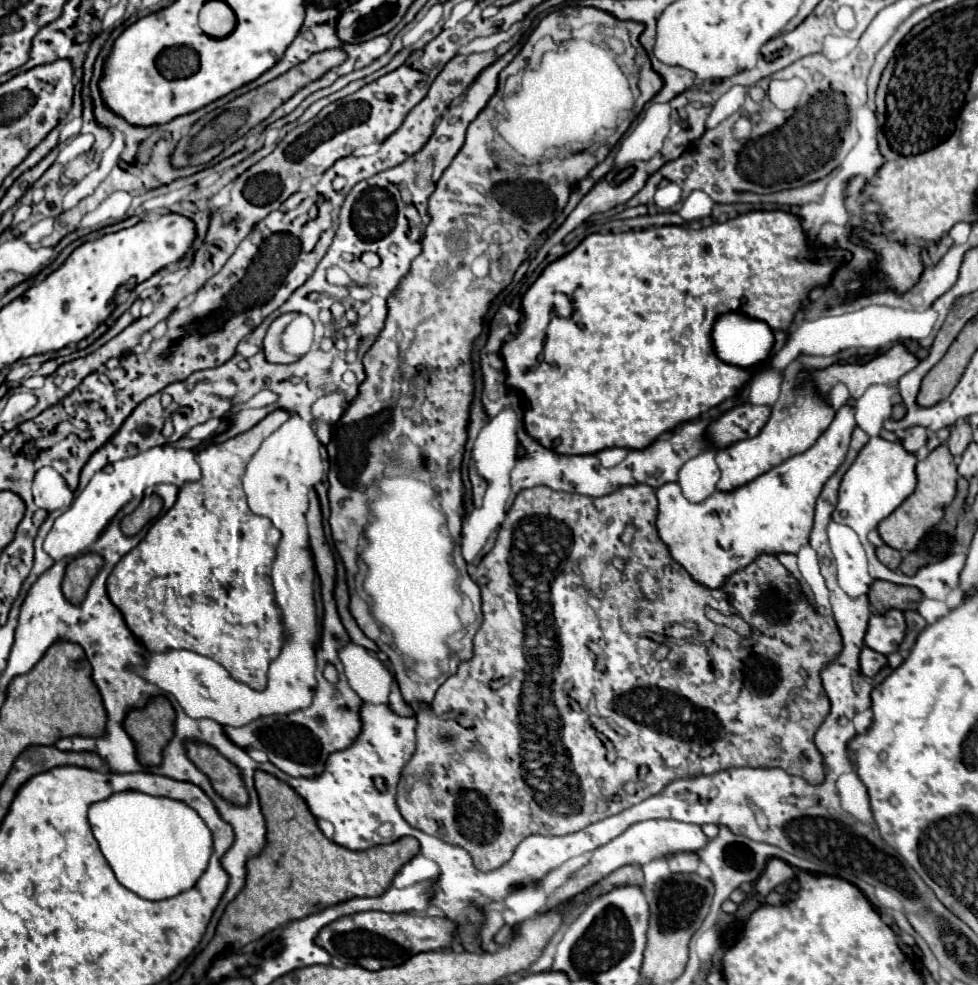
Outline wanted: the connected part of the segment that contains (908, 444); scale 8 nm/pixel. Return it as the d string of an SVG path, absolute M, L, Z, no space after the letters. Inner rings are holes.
M920 425L906 429L906 437L902 439L904 447L908 451L912 451L912 453L916 453L920 447L924 447L926 441L928 441L928 429L926 427L920 427Z

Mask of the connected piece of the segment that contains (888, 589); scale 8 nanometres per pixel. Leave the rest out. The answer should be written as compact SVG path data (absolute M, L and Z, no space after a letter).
M876 579L868 591L870 605L874 607L874 613L884 613L888 609L916 609L918 601L922 599L922 593L916 587L900 587L896 583L880 581Z

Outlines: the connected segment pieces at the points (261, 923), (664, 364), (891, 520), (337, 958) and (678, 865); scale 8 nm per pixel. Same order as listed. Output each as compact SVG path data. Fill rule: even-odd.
M256 771L254 781L256 781L256 791L260 797L260 805L262 805L262 813L264 813L266 829L268 829L266 847L258 857L248 859L246 885L224 911L224 913L252 913L250 923L248 923L252 933L244 945L260 939L262 935L266 935L278 927L288 925L290 921L320 913L326 907L350 901L354 897L382 895L390 887L390 881L396 875L396 871L404 863L408 863L414 855L418 855L418 851L420 851L420 843L414 837L404 837L390 845L376 845L366 851L350 851L346 847L340 847L322 835L320 827L316 825L316 817L308 811L308 805L304 803L304 799L300 795L296 795L296 791L292 787L288 787L288 783L278 781L274 775L270 775L266 771Z
M750 211L744 215L738 215L726 223L712 223L710 227L702 229L690 229L690 227L678 227L678 225L666 225L666 227L650 227L642 231L626 231L626 233L592 233L588 235L574 251L568 255L556 259L550 263L542 275L532 283L532 287L522 297L522 319L518 323L518 333L510 341L506 341L500 349L504 367L508 371L506 383L512 389L518 389L524 399L528 401L526 413L524 413L524 429L526 433L536 439L546 449L554 449L560 455L588 455L598 453L606 447L624 447L624 449L644 449L648 447L660 433L674 429L676 425L684 421L692 421L698 415L706 413L708 409L720 405L722 401L734 397L744 383L750 379L750 369L724 363L716 351L712 341L712 329L720 315L724 313L744 313L746 317L766 321L774 333L774 347L776 353L784 339L788 337L788 329L794 321L794 315L798 313L802 301L808 297L808 291L816 285L826 285L830 281L832 271L850 259L848 251L814 251L810 255L806 235L800 227L800 219L784 213L784 211Z
M940 445L938 449L934 449L924 461L918 461L916 475L918 475L916 491L878 525L878 533L882 541L898 551L914 551L920 539L924 537L924 533L944 517L944 509L952 503L956 495L958 471L946 445Z
M366 911L348 915L326 925L316 943L330 953L332 963L338 967L360 965L364 969L380 969L394 967L404 963L404 959L434 949L446 949L454 935L454 923L444 917L414 917L408 913L382 913L382 911ZM416 923L416 925L414 925Z
M678 851L668 859L668 865L674 873L694 873L698 863L700 863L700 859L692 851Z

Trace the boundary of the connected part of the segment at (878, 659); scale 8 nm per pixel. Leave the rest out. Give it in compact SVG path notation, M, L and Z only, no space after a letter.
M864 647L860 653L860 671L866 677L874 677L882 667L886 665L886 655L880 655L872 651L870 647Z

